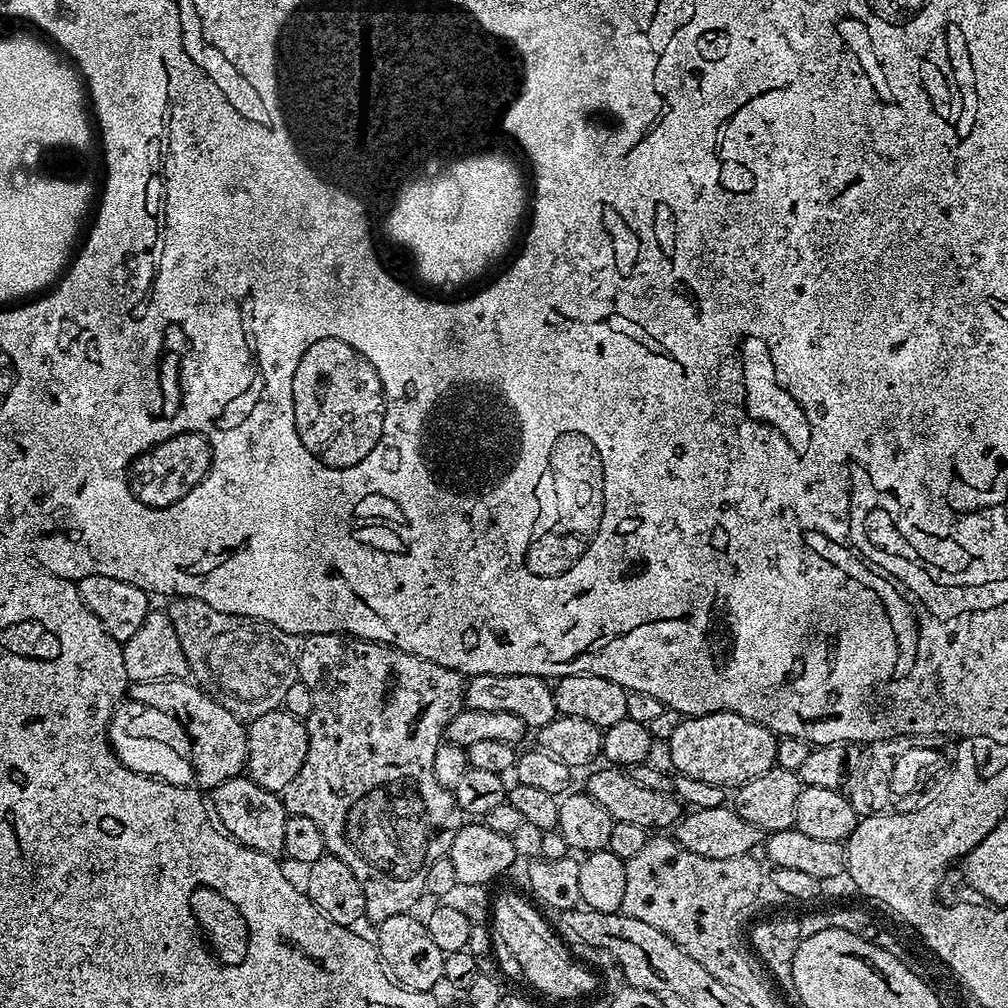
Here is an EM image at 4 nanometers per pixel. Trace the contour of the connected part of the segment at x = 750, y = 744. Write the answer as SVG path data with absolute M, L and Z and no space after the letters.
M707 712L705 716L681 719L678 730L666 742L668 756L677 773L699 782L735 790L750 782L776 763L777 737L770 729L750 722L733 712Z

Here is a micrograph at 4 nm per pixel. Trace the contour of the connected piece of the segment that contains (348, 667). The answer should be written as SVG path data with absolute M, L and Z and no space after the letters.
M323 632L322 634L314 634L313 636L305 635L302 643L299 645L298 655L296 658L296 671L298 673L298 679L306 686L312 688L314 694L314 706L310 710L310 714L306 717L306 727L308 729L308 745L306 746L306 758L302 762L302 770L298 770L298 774L294 777L290 783L285 786L282 793L282 799L284 801L284 809L287 810L290 816L305 816L310 818L310 822L314 822L314 826L318 826L318 830L322 832L322 838L324 839L325 849L331 855L338 857L342 862L346 862L346 866L350 866L350 870L354 874L354 878L358 878L358 886L362 886L362 894L364 895L364 916L367 919L372 919L373 922L379 922L386 918L394 918L394 914L402 914L403 912L412 912L415 909L415 904L419 902L420 896L425 895L424 891L424 875L426 870L430 866L430 862L434 862L438 858L448 855L450 846L454 842L454 834L458 834L458 830L466 823L466 817L456 804L455 795L449 789L438 786L438 780L434 778L434 750L438 750L438 746L442 742L444 737L444 728L450 722L450 718L454 714L458 714L462 711L462 701L466 696L466 680L461 673L457 672L455 668L447 668L446 666L438 666L438 662L430 662L429 660L423 660L418 658L414 654L409 652L403 652L397 648L390 647L389 644L376 644L373 640L362 640L354 636L347 634L341 634L339 632Z

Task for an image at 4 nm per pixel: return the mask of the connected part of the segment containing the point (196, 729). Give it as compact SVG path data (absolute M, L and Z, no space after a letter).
M191 679L133 683L130 696L146 706L168 713L186 726L186 736L192 739L190 755L197 789L210 790L226 782L226 778L234 778L245 771L248 763L248 734L245 725L234 718L230 710L226 710L201 688L197 688Z

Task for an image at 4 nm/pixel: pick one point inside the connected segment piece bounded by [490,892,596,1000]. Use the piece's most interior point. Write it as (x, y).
(547, 964)

